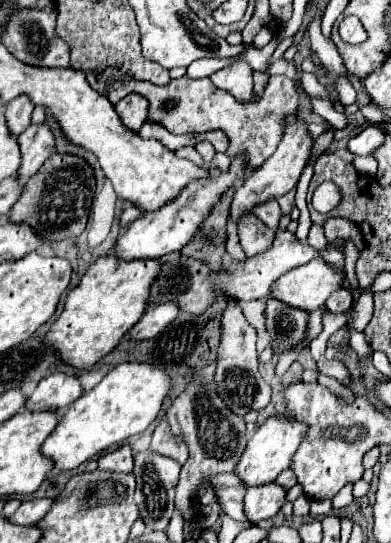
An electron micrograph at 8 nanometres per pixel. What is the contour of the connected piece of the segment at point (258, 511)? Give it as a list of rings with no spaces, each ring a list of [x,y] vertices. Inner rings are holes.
[[[269,483],[263,487],[249,487],[245,493],[245,517],[251,525],[271,519],[285,503],[285,489]]]

